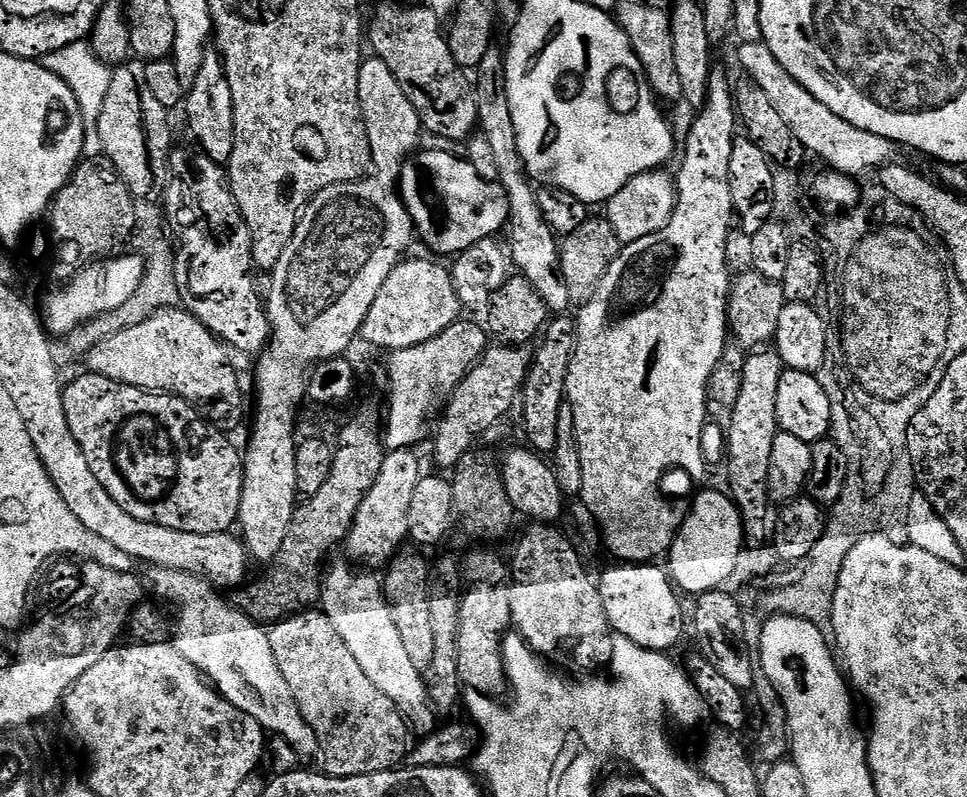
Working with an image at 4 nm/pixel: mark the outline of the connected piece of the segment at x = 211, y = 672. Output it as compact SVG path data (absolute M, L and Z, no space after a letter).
M153 567L152 588L164 600L176 604L180 617L174 620L174 643L194 666L204 673L209 684L224 696L235 708L245 716L254 718L269 733L275 734L281 740L287 740L299 752L301 757L317 755L320 752L320 742L314 730L306 722L294 694L290 690L290 682L282 676L282 670L274 658L272 643L268 632L256 621L241 612L231 599L223 600L221 594L212 584L194 574L182 573L181 570L172 570Z

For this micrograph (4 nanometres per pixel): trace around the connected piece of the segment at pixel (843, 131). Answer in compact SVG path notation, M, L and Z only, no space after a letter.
M764 42L761 43L741 43L740 44L740 64L752 75L752 80L761 88L763 99L770 103L786 118L790 130L802 142L805 153L817 156L820 160L825 160L827 167L833 171L843 173L844 176L860 178L863 172L875 173L884 167L885 164L893 163L895 152L898 152L897 145L891 140L882 138L878 134L870 134L866 130L858 130L858 126L850 126L830 106L822 106L814 94L810 94L798 81L793 78L774 58L774 54Z

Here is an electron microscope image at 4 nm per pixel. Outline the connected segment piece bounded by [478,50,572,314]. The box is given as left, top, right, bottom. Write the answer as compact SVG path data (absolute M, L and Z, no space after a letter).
M491 50L488 52L479 66L478 75L484 83L484 92L488 96L481 95L480 123L482 135L490 140L490 145L497 154L500 163L499 184L504 188L510 201L508 214L510 217L510 229L512 228L512 250L510 260L518 267L519 275L524 276L532 284L534 290L544 299L549 313L564 312L572 304L568 293L567 284L563 278L563 268L560 265L560 247L558 236L552 231L536 201L537 193L534 191L533 181L524 168L524 159L518 146L518 134L514 130L514 114L510 110L510 98L502 87L502 77L506 72L505 53Z

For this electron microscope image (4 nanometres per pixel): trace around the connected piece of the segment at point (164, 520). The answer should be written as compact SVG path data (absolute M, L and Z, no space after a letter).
M83 374L72 385L68 384L64 389L66 418L69 420L70 430L73 431L74 438L81 444L85 454L91 457L94 474L102 482L102 486L109 491L119 506L126 510L134 519L148 520L150 523L161 524L172 530L189 531L191 534L218 535L227 533L240 519L240 507L244 497L244 461L242 452L235 448L218 429L212 424L207 424L199 416L197 409L187 400L180 399L179 396L169 396L158 392L147 392L134 386L126 386L122 382L114 382L105 376L95 374Z

